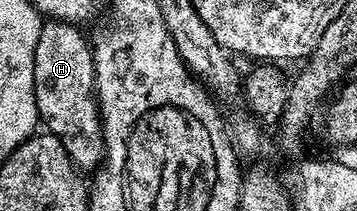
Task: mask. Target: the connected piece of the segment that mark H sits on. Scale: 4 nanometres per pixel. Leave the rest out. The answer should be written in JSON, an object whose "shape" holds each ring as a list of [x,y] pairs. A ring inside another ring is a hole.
{"shape":[[[48,19],[44,23],[33,62],[35,101],[42,127],[63,143],[76,168],[95,170],[105,155],[103,125],[95,94],[93,48],[79,32],[82,31],[76,25],[64,24],[62,20]]]}

